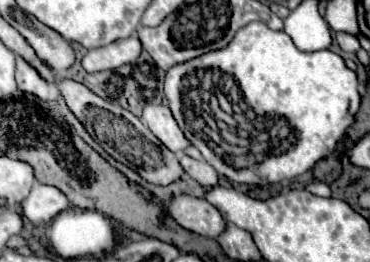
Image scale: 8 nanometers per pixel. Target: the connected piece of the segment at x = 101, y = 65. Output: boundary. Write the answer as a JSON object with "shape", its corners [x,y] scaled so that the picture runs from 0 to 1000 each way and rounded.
{"shape":[[[343,141],[327,156],[311,156],[300,172],[246,187],[219,248],[235,279],[262,279],[262,271],[289,271],[289,263],[316,263],[343,240],[365,240],[365,225],[381,202],[381,156],[370,141]]]}

